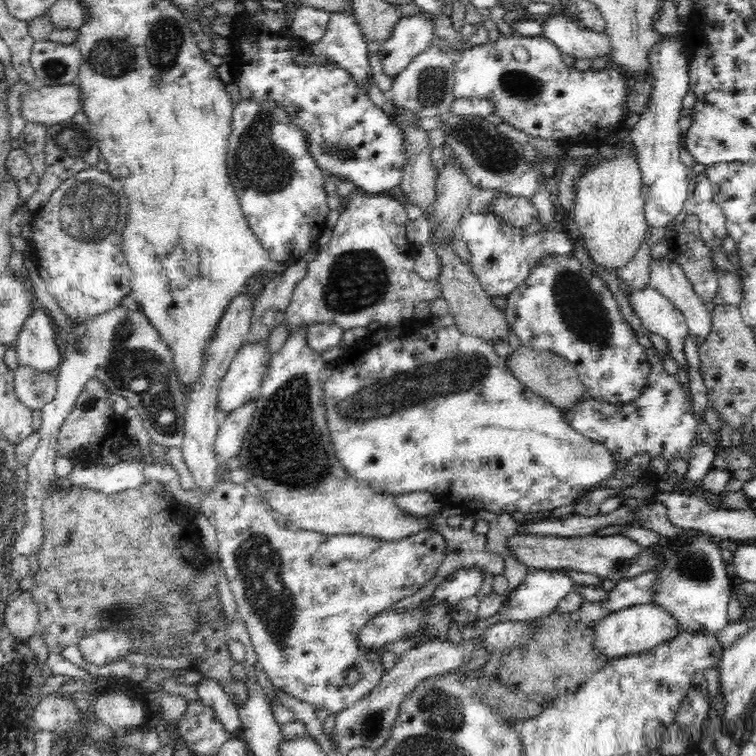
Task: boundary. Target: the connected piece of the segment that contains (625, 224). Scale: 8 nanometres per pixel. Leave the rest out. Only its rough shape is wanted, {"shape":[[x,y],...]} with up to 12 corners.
{"shape":[[637,152],[574,182],[590,258],[626,266],[646,236]]}

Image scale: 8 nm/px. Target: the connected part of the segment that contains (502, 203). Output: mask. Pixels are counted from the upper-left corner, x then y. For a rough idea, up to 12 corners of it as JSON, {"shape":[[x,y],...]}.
{"shape":[[499,196],[489,212],[514,225],[532,224],[528,198]]}

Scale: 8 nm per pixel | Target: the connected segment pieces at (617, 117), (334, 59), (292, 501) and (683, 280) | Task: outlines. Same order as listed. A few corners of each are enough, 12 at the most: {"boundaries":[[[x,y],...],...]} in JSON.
{"boundaries":[[[541,35],[470,46],[455,99],[530,139],[605,145],[617,66],[577,71]],[[348,7],[332,11],[316,56],[345,68],[368,92],[372,68],[366,40]],[[306,327],[272,355],[237,456],[287,525],[397,541],[404,514],[343,468]],[[652,260],[647,286],[684,314],[690,335],[711,331],[711,312],[682,266]]]}

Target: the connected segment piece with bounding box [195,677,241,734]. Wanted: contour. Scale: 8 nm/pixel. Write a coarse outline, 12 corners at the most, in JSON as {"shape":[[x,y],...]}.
{"shape":[[216,680],[196,684],[228,733],[241,727],[239,704]]}

